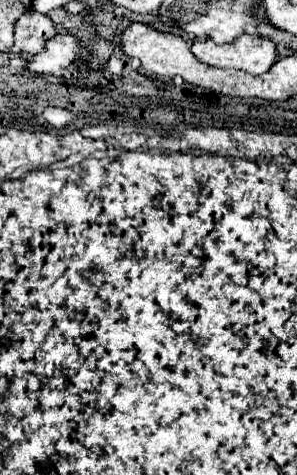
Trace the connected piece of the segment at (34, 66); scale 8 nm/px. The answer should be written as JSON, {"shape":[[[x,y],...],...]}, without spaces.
{"shape":[[[61,33],[61,35],[55,35],[47,41],[45,51],[35,55],[27,63],[27,69],[35,71],[35,73],[43,73],[43,75],[49,75],[49,73],[53,75],[61,69],[75,65],[79,55],[81,55],[79,39],[71,33]]]}

